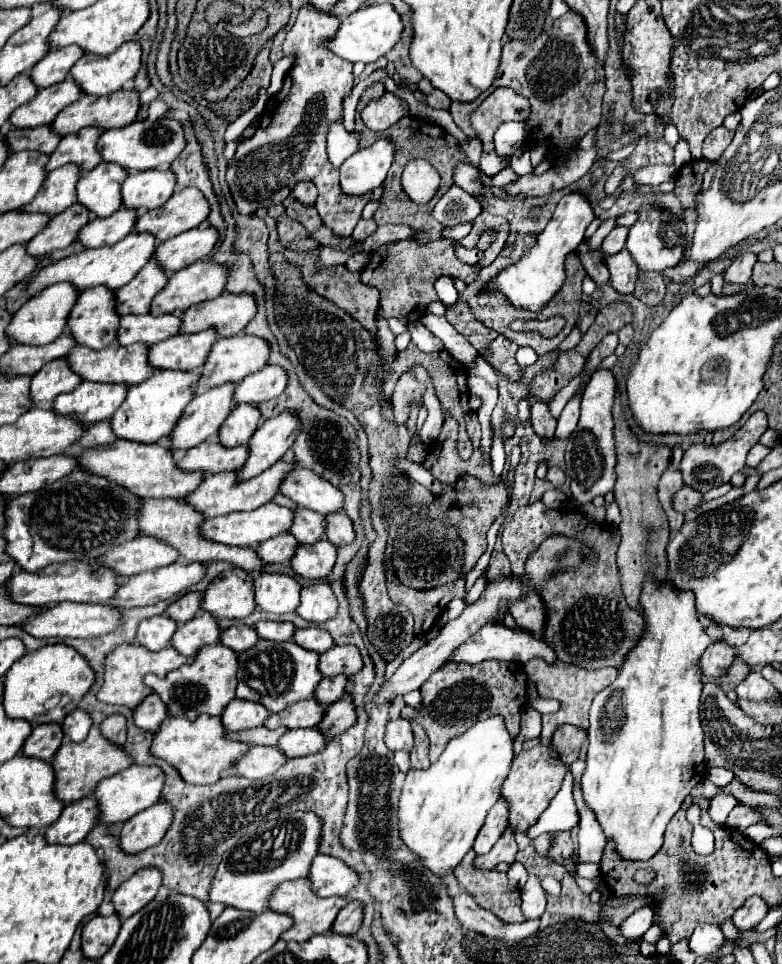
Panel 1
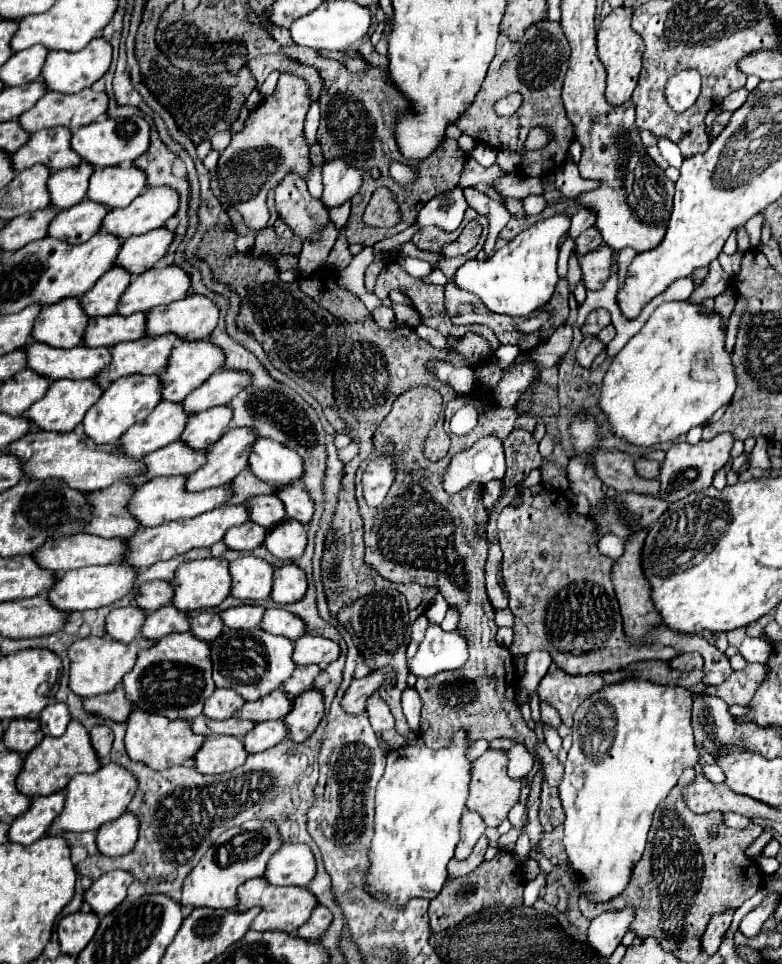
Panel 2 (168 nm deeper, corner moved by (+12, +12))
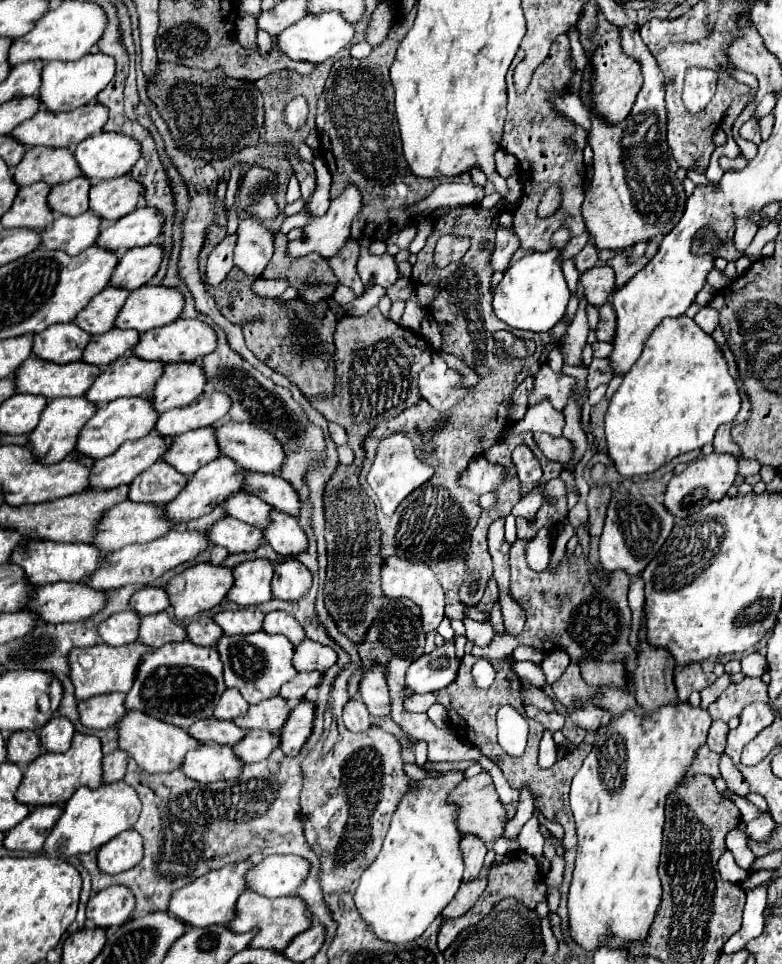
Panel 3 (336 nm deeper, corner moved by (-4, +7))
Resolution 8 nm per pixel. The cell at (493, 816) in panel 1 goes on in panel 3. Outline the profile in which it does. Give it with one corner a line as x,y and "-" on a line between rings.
468,833
462,839
462,849
464,849
464,865
466,865
464,881
468,881
468,879
472,879
472,877
476,877
480,873
488,847
486,847
486,843
480,837

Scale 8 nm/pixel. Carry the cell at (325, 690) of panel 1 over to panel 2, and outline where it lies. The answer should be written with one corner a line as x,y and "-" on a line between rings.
312,664
312,666
296,666
296,672
292,672
292,676
282,686
282,690
290,698
296,698
300,692
312,688
312,680
316,678
318,672
320,672
320,668
316,664

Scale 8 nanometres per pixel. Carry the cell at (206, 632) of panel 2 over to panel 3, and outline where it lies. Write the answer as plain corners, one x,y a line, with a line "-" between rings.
206,615
198,617
196,621
192,621
186,627
188,627
188,639
192,643
196,643
196,645
200,643
200,645
214,647
218,643
218,639
224,635
224,631
220,629
220,625
214,623
212,617
206,617

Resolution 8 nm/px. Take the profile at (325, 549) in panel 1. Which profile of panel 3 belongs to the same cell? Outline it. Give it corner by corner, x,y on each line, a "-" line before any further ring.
276,513
276,521
264,529
266,543
272,545
272,549
282,557
298,557
306,551
308,539
302,527
298,525
296,517
288,517
286,513

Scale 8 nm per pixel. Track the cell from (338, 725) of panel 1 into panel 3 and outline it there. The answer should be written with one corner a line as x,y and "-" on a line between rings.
302,699
296,705
296,709
292,711
292,717
288,717
288,725
284,725
284,729
280,731
280,737
282,737
280,747
284,753
288,753
290,757
296,757
300,753
300,749
304,747
304,743
312,735
314,715
316,715
314,703

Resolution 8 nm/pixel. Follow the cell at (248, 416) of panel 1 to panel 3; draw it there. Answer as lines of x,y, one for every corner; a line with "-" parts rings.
200,427
196,431
182,433
170,443
164,461
176,467
184,475
196,473
208,461
214,461
220,455
220,445
216,439
216,427

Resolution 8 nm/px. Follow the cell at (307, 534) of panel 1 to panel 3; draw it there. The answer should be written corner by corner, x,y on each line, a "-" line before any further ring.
244,491
228,497
226,509
228,509
230,517
236,517
236,519
240,519
248,525
260,527
260,529
264,529
272,523
270,515
276,511
270,503
262,501
260,497
254,497
252,493
244,493

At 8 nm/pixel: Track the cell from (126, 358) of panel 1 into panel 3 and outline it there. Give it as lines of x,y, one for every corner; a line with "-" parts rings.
30,357
14,373
18,393
44,395
48,401
52,401
56,397
78,397
78,395
84,395
90,389
90,385
96,381
98,375
100,375
100,367
92,365
92,363
86,363
86,361
74,361
74,363
58,365
58,363
52,363
52,361
44,361
40,357

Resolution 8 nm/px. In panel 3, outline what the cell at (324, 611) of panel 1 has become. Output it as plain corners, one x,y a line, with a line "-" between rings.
288,559
274,567
272,593
282,601
298,601
312,587
312,573
298,559

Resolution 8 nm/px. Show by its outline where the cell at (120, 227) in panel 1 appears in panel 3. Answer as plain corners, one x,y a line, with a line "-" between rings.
86,211
78,217
60,215
50,227
42,231
42,243
48,249
62,249
68,255
78,255
100,237
100,217

